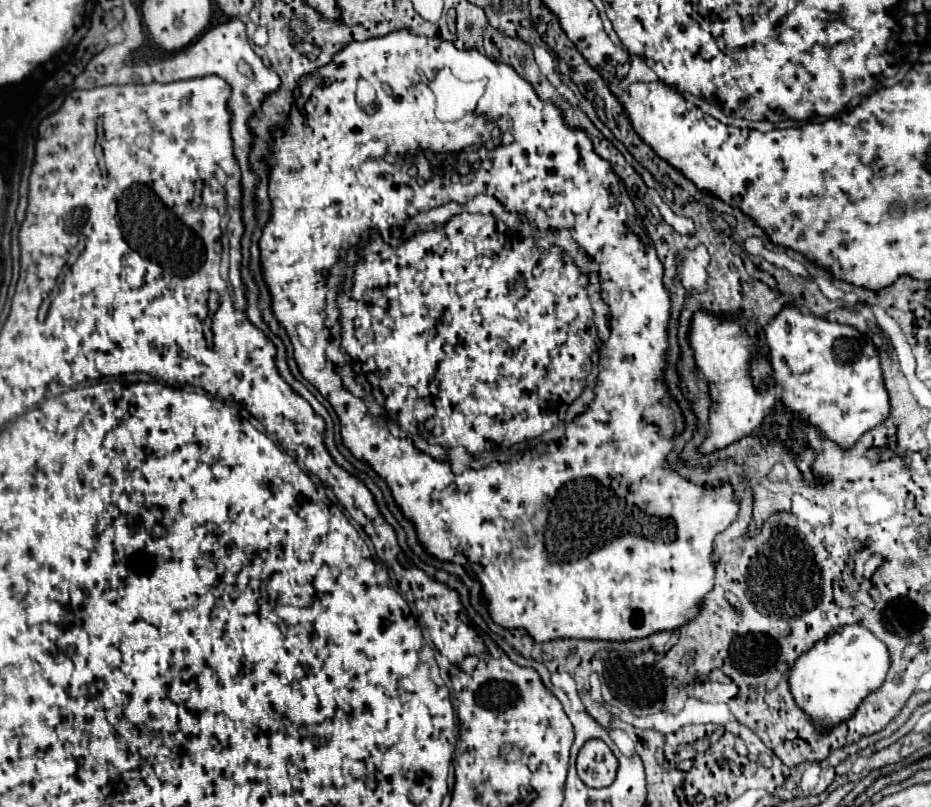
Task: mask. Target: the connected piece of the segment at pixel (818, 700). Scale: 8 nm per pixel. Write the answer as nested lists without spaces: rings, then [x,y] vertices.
[[[857,624],[841,626],[795,662],[789,674],[789,686],[797,706],[819,724],[819,730],[831,730],[855,716],[863,698],[885,682],[887,670],[889,650],[879,638]]]

